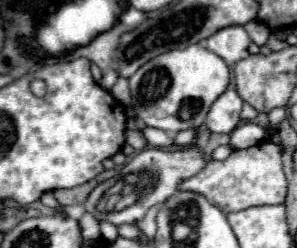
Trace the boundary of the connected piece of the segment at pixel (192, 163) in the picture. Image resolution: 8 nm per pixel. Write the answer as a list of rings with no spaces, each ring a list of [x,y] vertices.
[[[192,143],[192,145],[188,145],[188,147],[172,149],[172,151],[164,151],[164,149],[156,149],[156,147],[146,147],[144,151],[140,151],[140,153],[136,153],[136,155],[132,157],[132,161],[122,169],[122,175],[124,175],[124,173],[140,173],[140,171],[146,171],[146,169],[154,171],[154,173],[158,175],[158,181],[154,183],[152,193],[148,193],[146,197],[142,197],[140,201],[136,201],[134,205],[122,209],[122,211],[112,211],[112,213],[106,213],[106,211],[104,211],[104,213],[96,215],[96,219],[98,219],[98,221],[100,221],[100,219],[108,219],[108,221],[112,221],[114,225],[134,223],[134,221],[138,221],[140,217],[144,217],[150,207],[164,203],[172,193],[178,191],[178,187],[180,187],[182,181],[186,181],[186,179],[194,177],[196,173],[200,173],[200,171],[204,169],[204,165],[206,165],[204,153],[202,153],[202,149],[200,149],[196,143]]]

